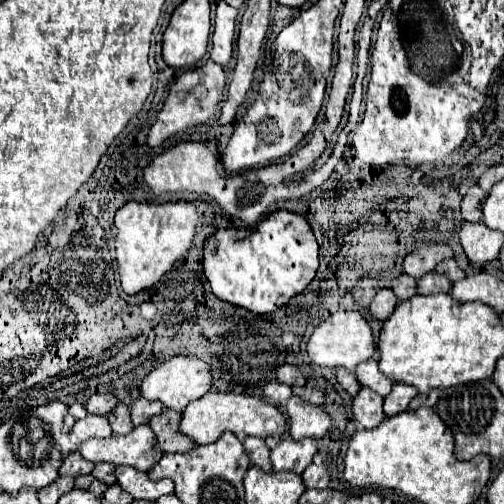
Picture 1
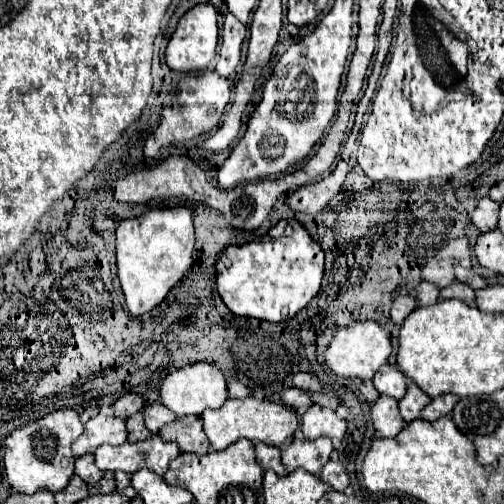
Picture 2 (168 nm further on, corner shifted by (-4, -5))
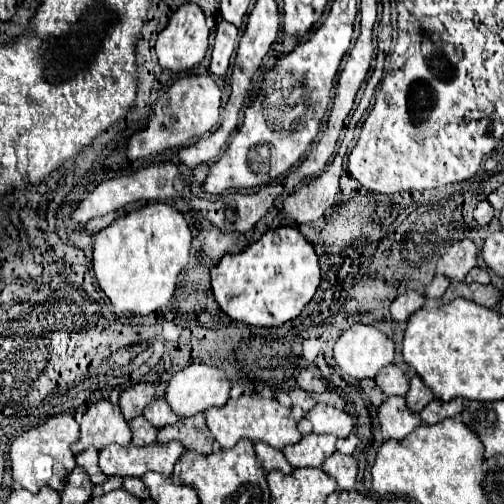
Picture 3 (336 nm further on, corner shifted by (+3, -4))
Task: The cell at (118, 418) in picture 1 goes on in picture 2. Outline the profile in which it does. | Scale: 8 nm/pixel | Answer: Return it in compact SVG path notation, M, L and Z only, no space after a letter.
M135 413L135 415L131 415L131 419L127 419L125 421L125 425L127 425L127 439L131 441L131 443L137 443L137 441L143 441L143 439L147 439L151 433L147 431L147 427L143 425L143 415L141 413Z

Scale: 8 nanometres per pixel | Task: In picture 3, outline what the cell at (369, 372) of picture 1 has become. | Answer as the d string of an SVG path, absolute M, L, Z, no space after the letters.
M386 366L374 380L386 396L404 396L410 386L410 380L398 366Z

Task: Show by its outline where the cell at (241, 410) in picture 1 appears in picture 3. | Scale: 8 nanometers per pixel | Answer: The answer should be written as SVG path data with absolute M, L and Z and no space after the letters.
M240 396L238 400L228 400L222 408L210 408L206 412L208 428L214 434L216 442L222 448L232 448L240 438L250 438L252 442L264 442L278 450L282 450L288 444L300 442L302 434L298 432L296 420L290 416L292 408L284 408L278 400L266 400L260 396Z

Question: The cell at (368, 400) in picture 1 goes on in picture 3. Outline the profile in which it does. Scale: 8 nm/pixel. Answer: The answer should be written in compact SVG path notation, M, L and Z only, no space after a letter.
M388 396L384 404L378 408L378 418L384 438L394 440L406 438L420 424L420 416L408 410L404 396Z

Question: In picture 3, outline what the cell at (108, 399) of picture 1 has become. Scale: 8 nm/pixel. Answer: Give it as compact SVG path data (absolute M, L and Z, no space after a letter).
M138 382L134 386L130 386L128 390L122 392L120 396L120 408L126 420L132 420L136 416L140 416L144 412L144 408L148 406L148 402L152 402L154 398L154 384L150 382Z

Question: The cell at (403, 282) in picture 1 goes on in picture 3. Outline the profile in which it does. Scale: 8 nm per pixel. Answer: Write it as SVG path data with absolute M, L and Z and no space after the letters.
M436 276L432 280L432 284L426 286L424 294L426 294L426 298L442 298L442 294L446 292L448 286L450 286L450 278L448 276Z

